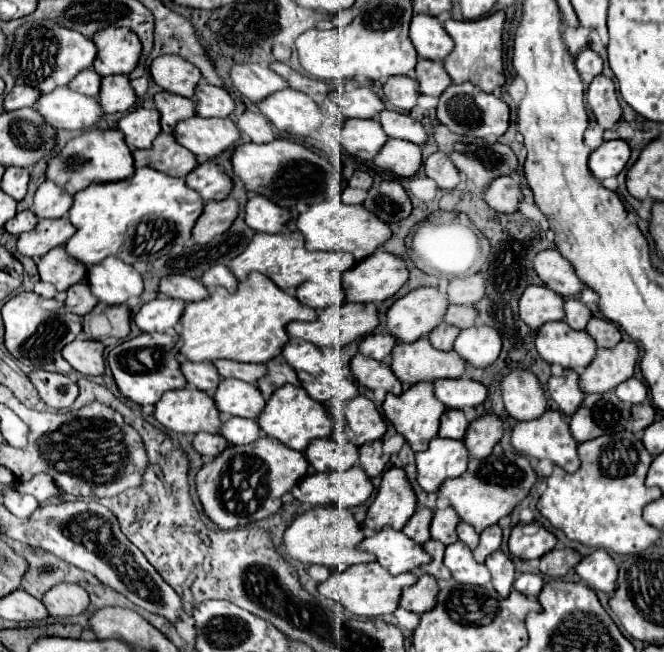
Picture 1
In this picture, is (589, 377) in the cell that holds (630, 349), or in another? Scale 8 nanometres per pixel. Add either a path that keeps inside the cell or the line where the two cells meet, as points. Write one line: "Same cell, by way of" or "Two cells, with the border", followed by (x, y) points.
Same cell, by way of (629, 356)

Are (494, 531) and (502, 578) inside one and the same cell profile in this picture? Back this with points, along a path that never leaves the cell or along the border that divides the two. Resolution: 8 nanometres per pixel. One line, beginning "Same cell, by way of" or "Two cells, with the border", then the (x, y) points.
Two cells, with the border (485, 563), (486, 558), (489, 557), (490, 554), (493, 554), (494, 552), (496, 552), (496, 550), (500, 549)

